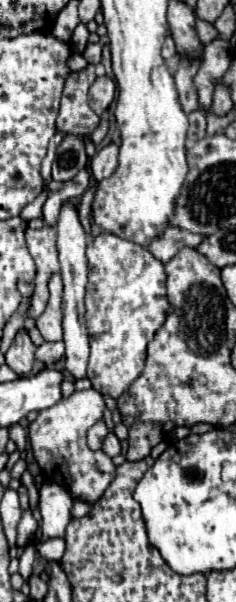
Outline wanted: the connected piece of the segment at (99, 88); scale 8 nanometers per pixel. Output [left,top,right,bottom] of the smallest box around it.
[90,76,116,114]

